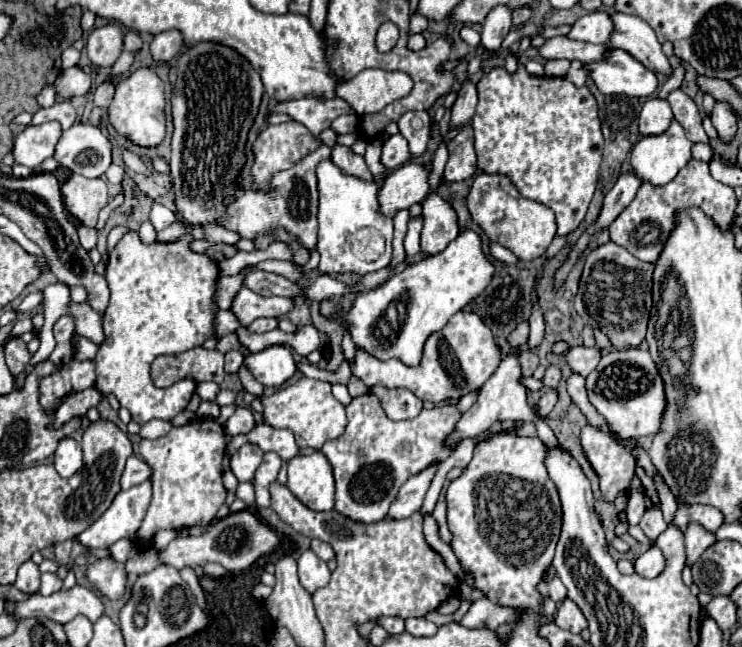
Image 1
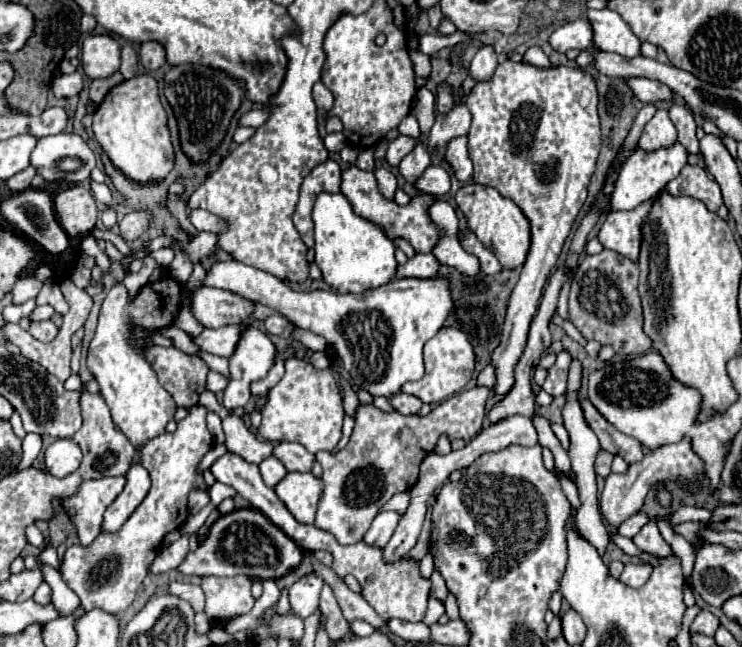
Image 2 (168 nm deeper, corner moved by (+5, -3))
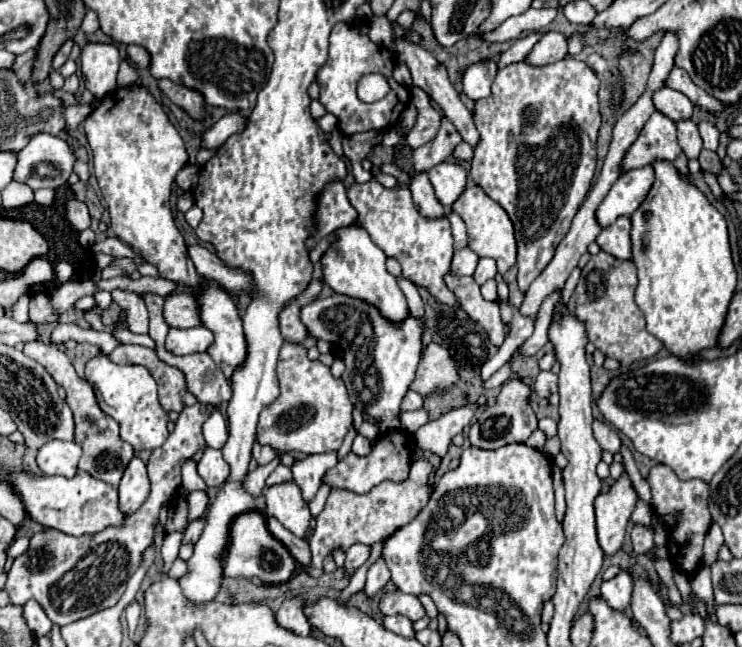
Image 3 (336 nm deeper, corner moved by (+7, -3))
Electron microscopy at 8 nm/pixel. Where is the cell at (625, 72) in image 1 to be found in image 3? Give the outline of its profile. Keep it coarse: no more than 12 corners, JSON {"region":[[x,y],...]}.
{"region":[[668,86],[654,92],[658,112],[674,122],[692,118],[690,98]]}

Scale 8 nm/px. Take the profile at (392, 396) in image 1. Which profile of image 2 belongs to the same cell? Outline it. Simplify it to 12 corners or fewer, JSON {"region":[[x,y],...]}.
{"region":[[396,394],[390,404],[400,414],[416,414],[422,402],[410,394]]}

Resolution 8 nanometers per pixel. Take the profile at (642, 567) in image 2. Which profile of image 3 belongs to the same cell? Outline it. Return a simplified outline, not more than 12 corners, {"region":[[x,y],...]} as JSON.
{"region":[[626,570],[602,582],[600,598],[616,610],[626,610],[632,578]]}

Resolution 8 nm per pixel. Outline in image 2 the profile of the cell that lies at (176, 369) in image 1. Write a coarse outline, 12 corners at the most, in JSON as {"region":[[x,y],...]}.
{"region":[[178,348],[146,358],[178,406],[198,404],[208,366]]}

